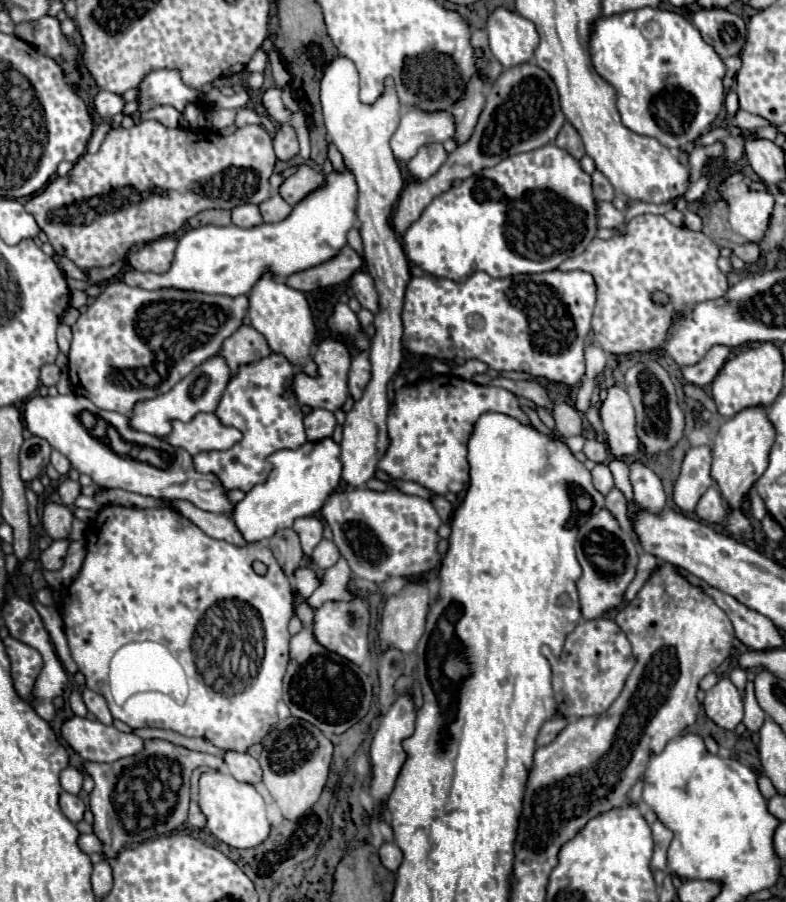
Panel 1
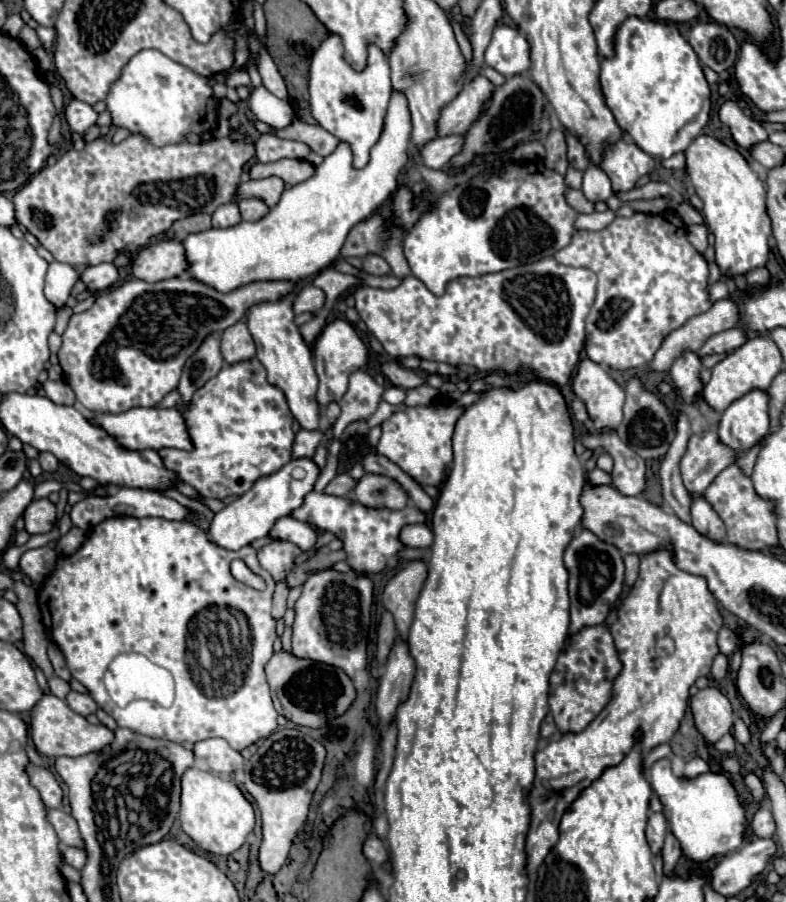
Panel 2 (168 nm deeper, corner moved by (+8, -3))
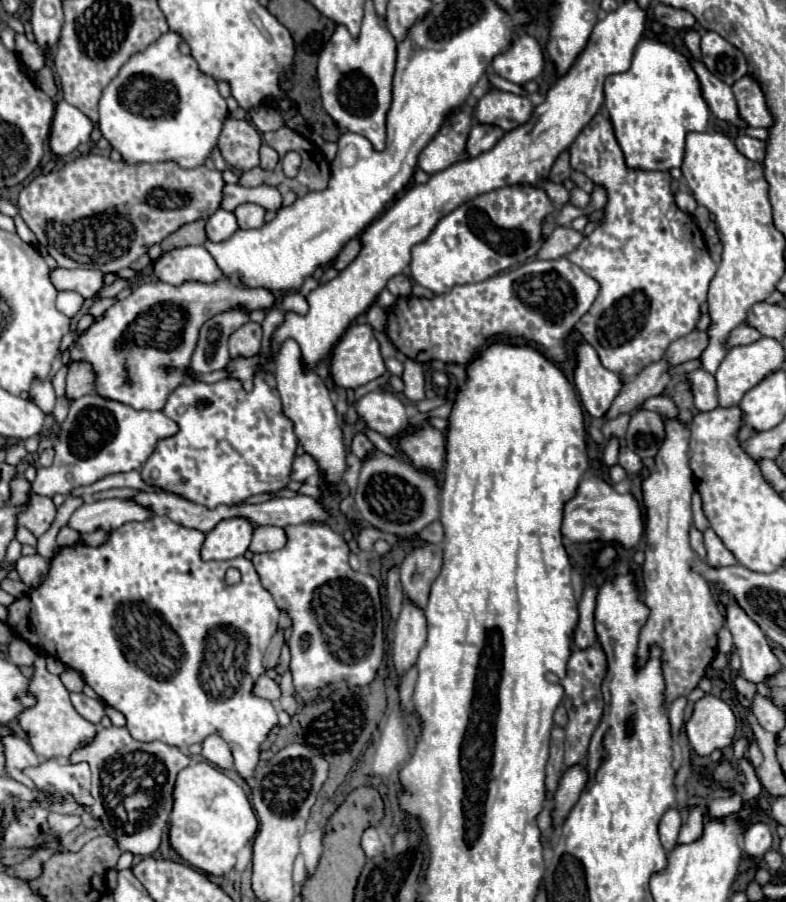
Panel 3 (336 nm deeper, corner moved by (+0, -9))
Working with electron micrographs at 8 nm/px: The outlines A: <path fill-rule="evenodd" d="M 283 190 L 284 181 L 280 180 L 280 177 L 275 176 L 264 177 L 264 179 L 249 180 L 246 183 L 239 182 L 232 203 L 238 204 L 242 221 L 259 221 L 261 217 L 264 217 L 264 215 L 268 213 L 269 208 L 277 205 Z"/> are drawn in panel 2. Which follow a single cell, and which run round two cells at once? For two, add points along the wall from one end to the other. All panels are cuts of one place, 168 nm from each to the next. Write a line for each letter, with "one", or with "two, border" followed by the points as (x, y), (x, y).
A: two, border (238, 203), (242, 198), (255, 197), (259, 198), (269, 207)

